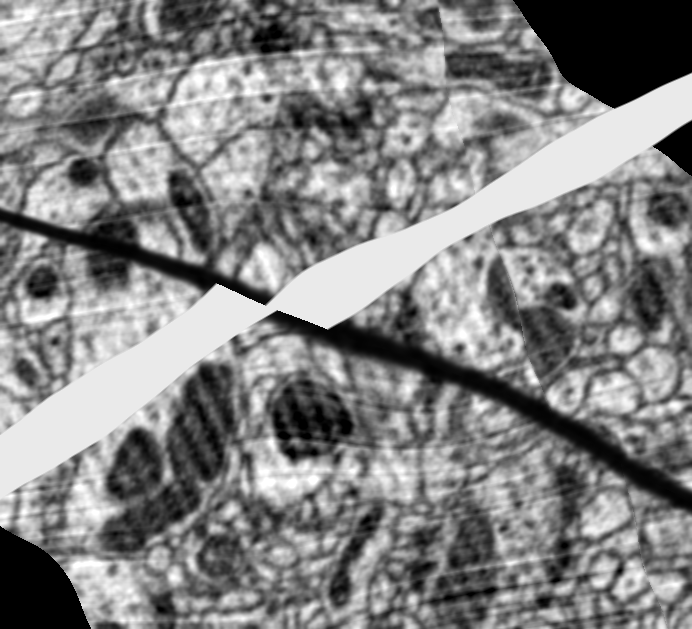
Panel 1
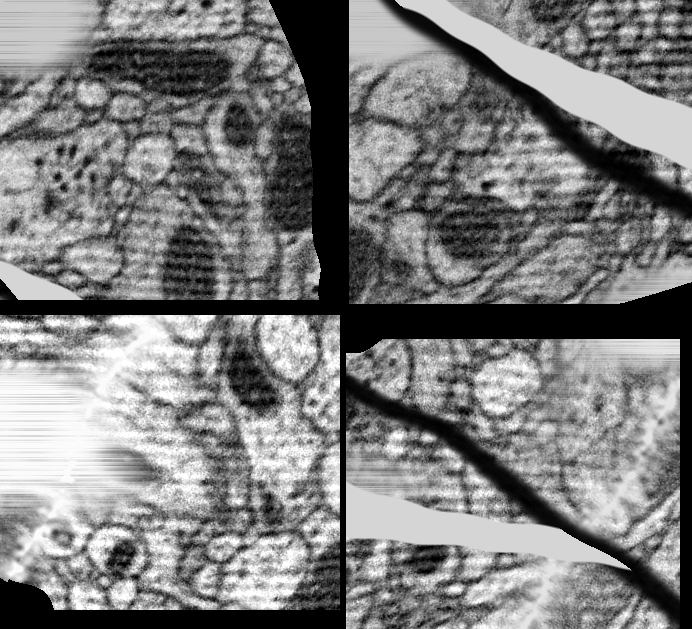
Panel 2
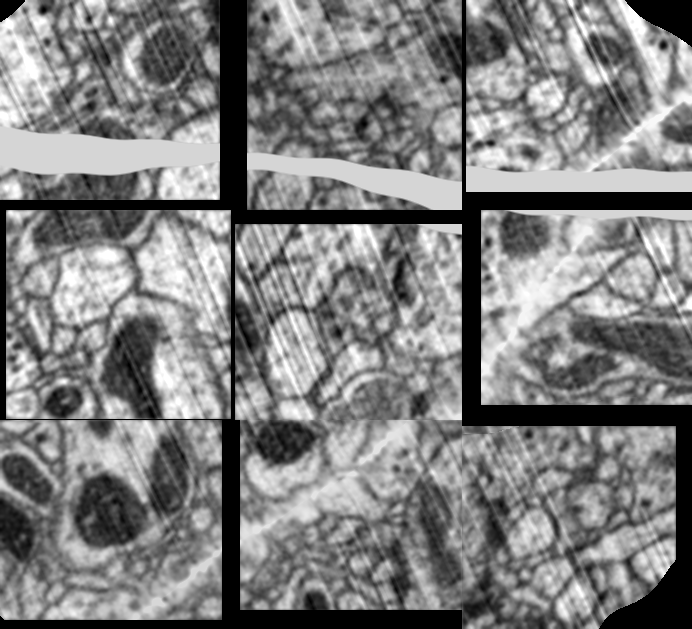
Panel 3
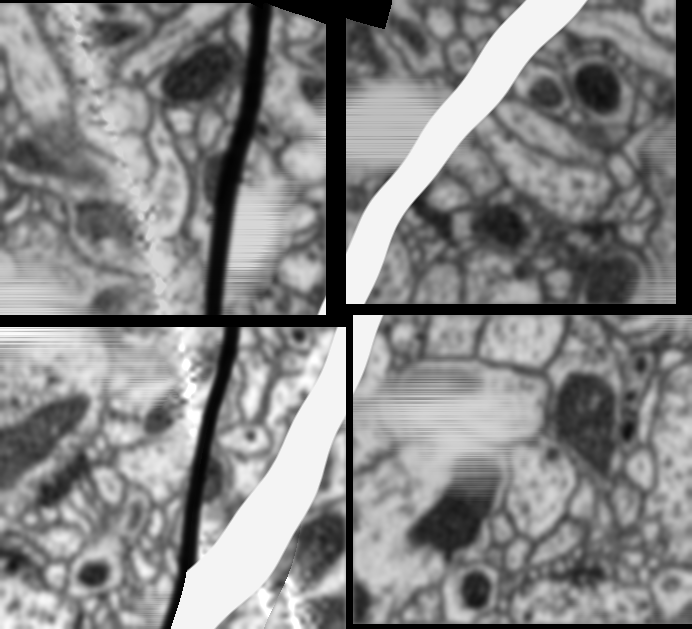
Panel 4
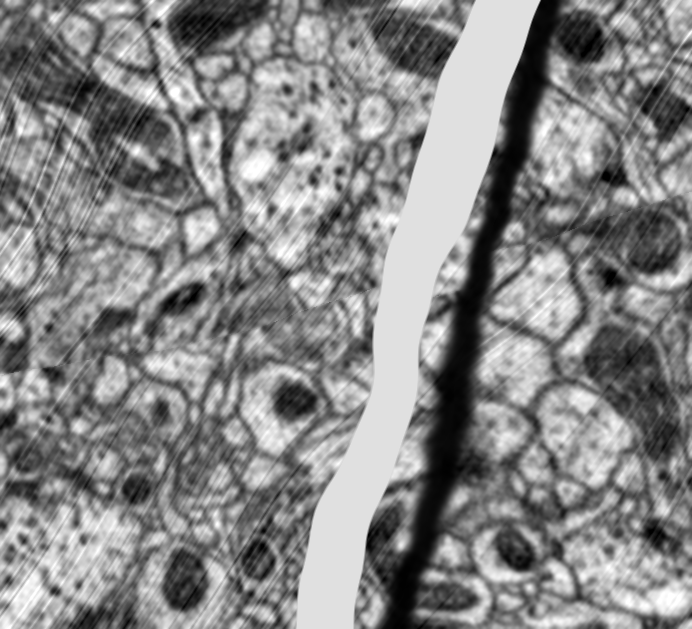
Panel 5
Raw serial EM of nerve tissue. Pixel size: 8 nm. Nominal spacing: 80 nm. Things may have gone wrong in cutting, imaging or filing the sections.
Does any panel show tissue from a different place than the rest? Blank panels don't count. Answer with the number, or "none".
none

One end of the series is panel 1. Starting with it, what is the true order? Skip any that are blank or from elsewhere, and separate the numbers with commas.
1, 4, 3, 5, 2

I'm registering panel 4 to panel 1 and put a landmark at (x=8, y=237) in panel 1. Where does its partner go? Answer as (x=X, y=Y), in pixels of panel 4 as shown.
(x=526, y=585)

